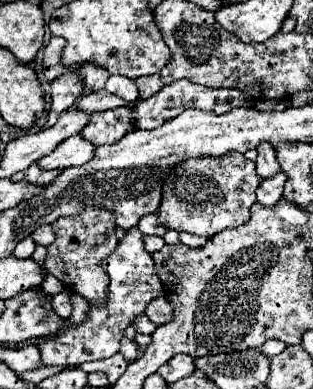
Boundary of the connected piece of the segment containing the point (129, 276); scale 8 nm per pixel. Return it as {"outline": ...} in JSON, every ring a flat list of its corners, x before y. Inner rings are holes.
{"outline":[[138,227,126,233,122,243,116,247,108,259,104,259,104,271,110,277,108,287,108,305,90,309,88,321,84,325,70,325,60,335,52,335,40,343,40,353,44,365,58,365,58,367,76,367,84,361,106,359,120,349,120,337,124,335,128,323,144,311,144,307,158,295,162,295,162,283,158,281,152,255,146,253,142,243,142,233]]}

